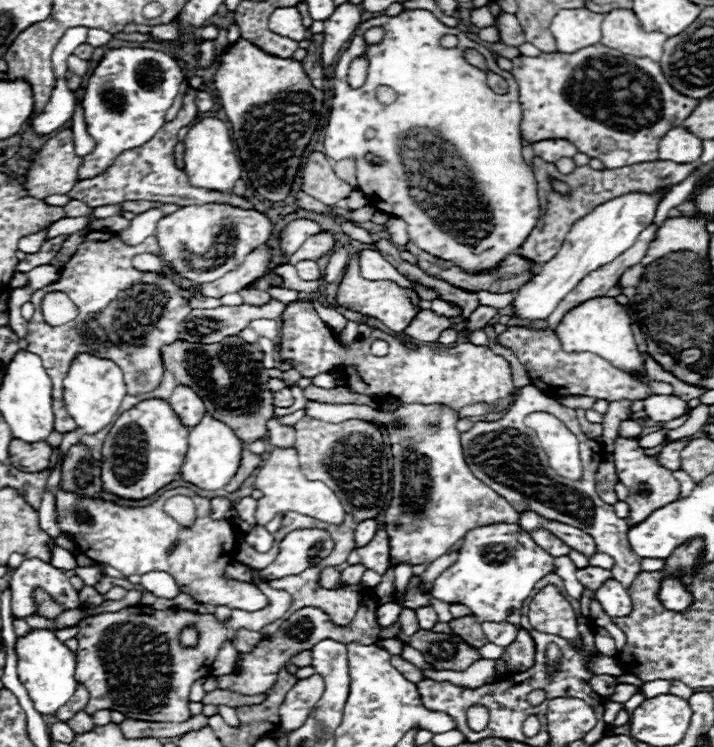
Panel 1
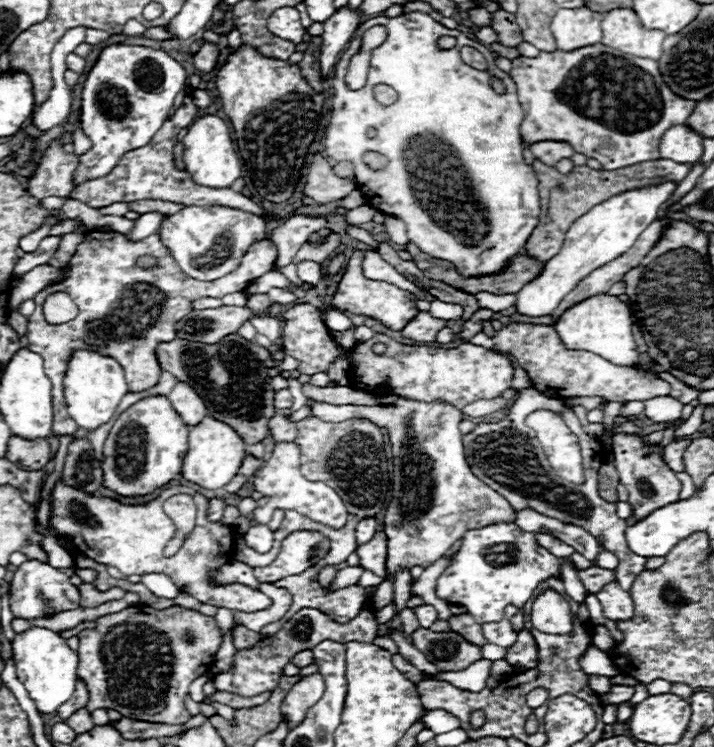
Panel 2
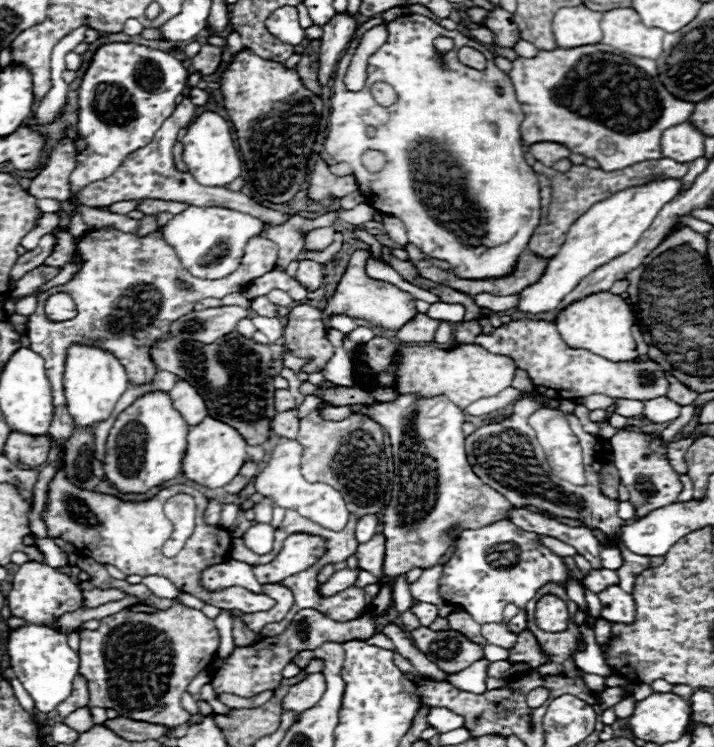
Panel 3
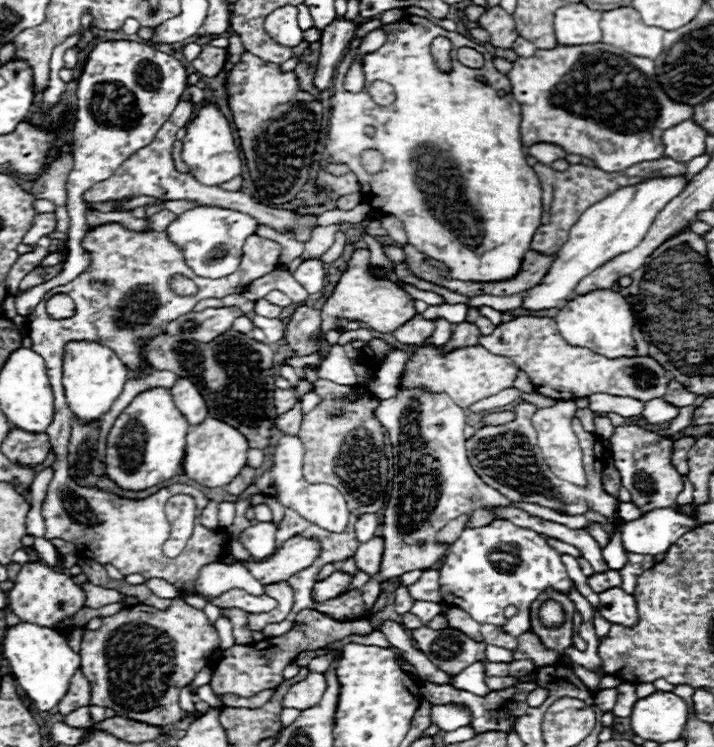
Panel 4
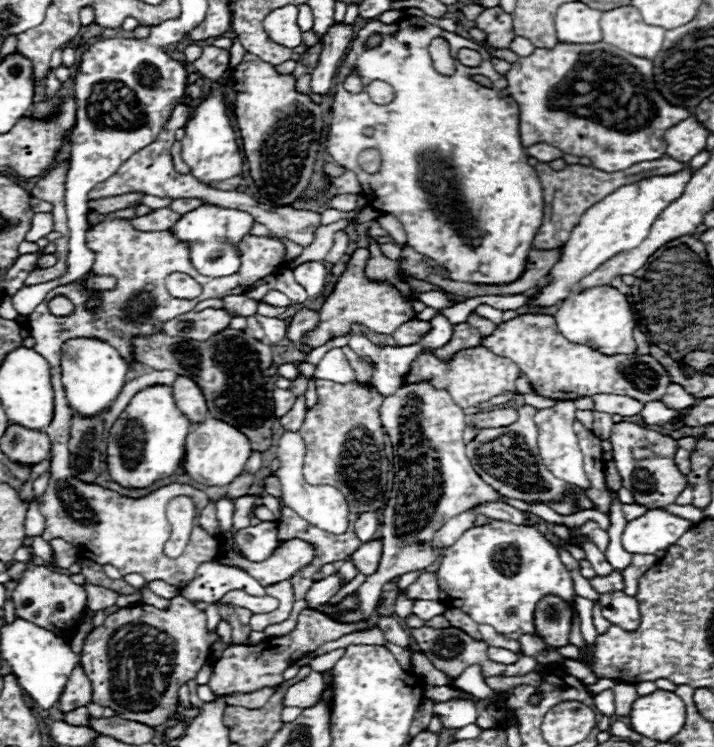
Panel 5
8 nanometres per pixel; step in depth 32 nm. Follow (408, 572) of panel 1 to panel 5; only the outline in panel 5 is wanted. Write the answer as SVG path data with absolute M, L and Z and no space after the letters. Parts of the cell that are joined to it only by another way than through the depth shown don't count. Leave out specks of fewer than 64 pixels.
M400 590L398 596L396 596L396 614L398 614L400 618L406 618L408 614L412 614L412 600L406 598L404 590Z

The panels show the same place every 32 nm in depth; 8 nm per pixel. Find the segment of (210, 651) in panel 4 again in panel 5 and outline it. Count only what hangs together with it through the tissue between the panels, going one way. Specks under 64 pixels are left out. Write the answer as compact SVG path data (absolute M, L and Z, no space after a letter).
M182 596L172 598L172 606L166 610L158 610L148 604L120 608L116 614L108 616L100 628L86 636L80 652L80 664L92 684L92 702L116 710L116 714L126 720L136 720L148 726L168 724L178 716L178 688L192 680L208 662L216 640L218 634L212 634L206 628L204 610L198 610Z

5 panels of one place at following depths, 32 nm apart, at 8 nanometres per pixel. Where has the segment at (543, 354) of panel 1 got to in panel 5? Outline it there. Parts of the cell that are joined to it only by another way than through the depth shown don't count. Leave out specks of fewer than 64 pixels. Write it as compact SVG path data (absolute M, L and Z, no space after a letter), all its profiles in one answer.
M524 314L502 322L490 336L482 338L480 344L498 356L510 358L528 376L534 392L552 400L618 394L646 404L658 400L658 390L666 390L668 372L652 356L604 356L588 346L572 344L558 332L554 318L544 314Z

